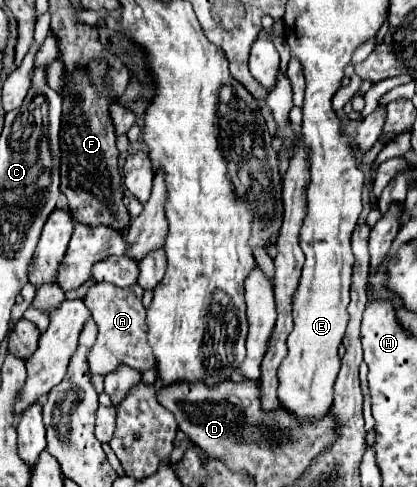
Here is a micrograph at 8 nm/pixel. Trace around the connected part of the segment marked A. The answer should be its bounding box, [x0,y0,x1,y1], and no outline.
[84,283,154,375]

